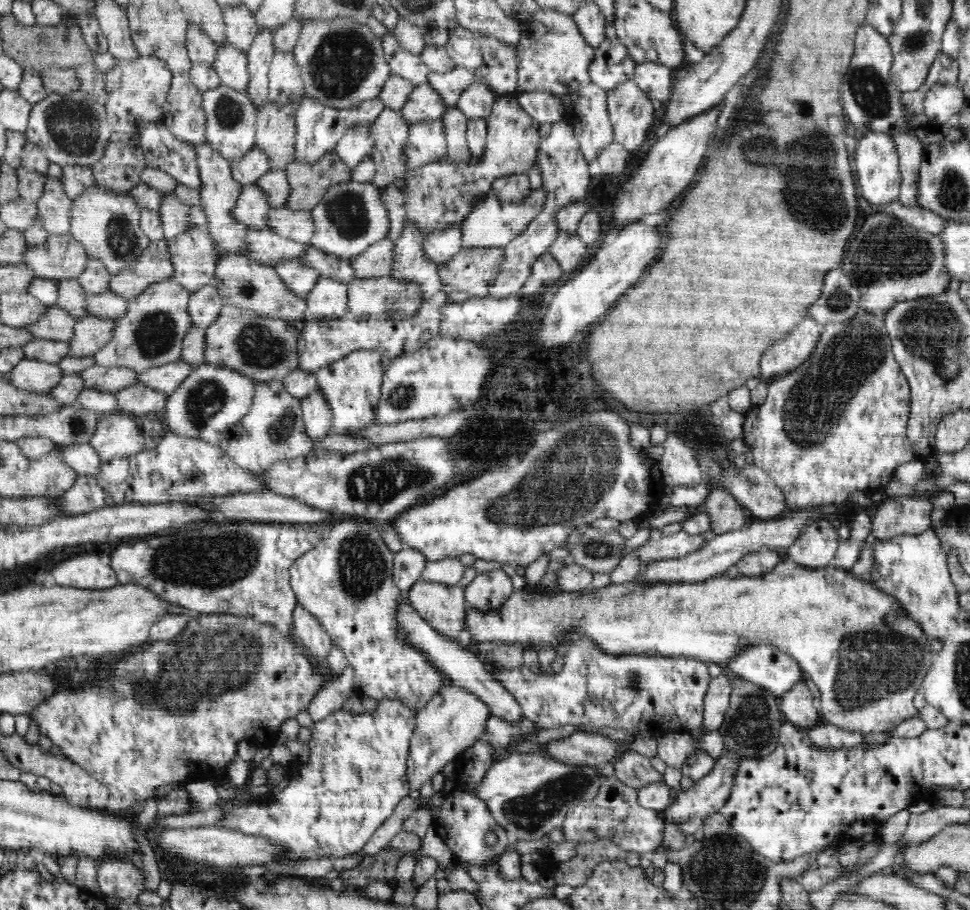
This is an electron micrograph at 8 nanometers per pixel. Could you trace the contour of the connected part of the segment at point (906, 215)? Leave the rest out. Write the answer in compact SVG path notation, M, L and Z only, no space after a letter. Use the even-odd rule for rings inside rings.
M899 200L880 206L880 210L930 234L940 235L946 228L946 219L939 214L920 206L904 206Z

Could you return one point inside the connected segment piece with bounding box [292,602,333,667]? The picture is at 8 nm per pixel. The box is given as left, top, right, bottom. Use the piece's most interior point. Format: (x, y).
(307, 630)

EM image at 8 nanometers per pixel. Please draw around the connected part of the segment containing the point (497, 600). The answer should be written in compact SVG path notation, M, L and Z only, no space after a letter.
M494 569L487 573L477 572L476 578L464 589L464 597L470 608L488 612L498 610L513 594L511 577L502 569Z

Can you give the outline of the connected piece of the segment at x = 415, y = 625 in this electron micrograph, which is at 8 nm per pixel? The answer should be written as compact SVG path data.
M401 592L399 606L396 609L398 609L396 612L398 631L401 629L406 631L406 643L410 643L418 651L426 654L432 664L444 675L447 674L447 678L452 680L454 685L464 687L470 693L480 697L480 700L488 705L491 716L497 716L510 724L518 724L522 720L524 717L522 707L514 695L510 694L508 689L492 676L490 668L476 657L476 652L472 651L468 645L464 645L456 638L447 638L438 634L421 616L418 616L410 603L409 592Z

